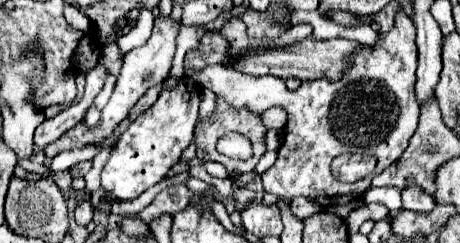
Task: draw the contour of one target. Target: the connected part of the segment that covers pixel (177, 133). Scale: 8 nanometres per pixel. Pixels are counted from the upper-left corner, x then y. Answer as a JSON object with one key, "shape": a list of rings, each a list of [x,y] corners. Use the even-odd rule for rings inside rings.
{"shape":[[[187,76],[177,80],[173,88],[161,90],[157,102],[143,112],[117,142],[101,174],[103,190],[113,194],[117,200],[135,200],[147,188],[163,180],[193,140],[193,128],[199,120],[199,102],[201,88]]]}

